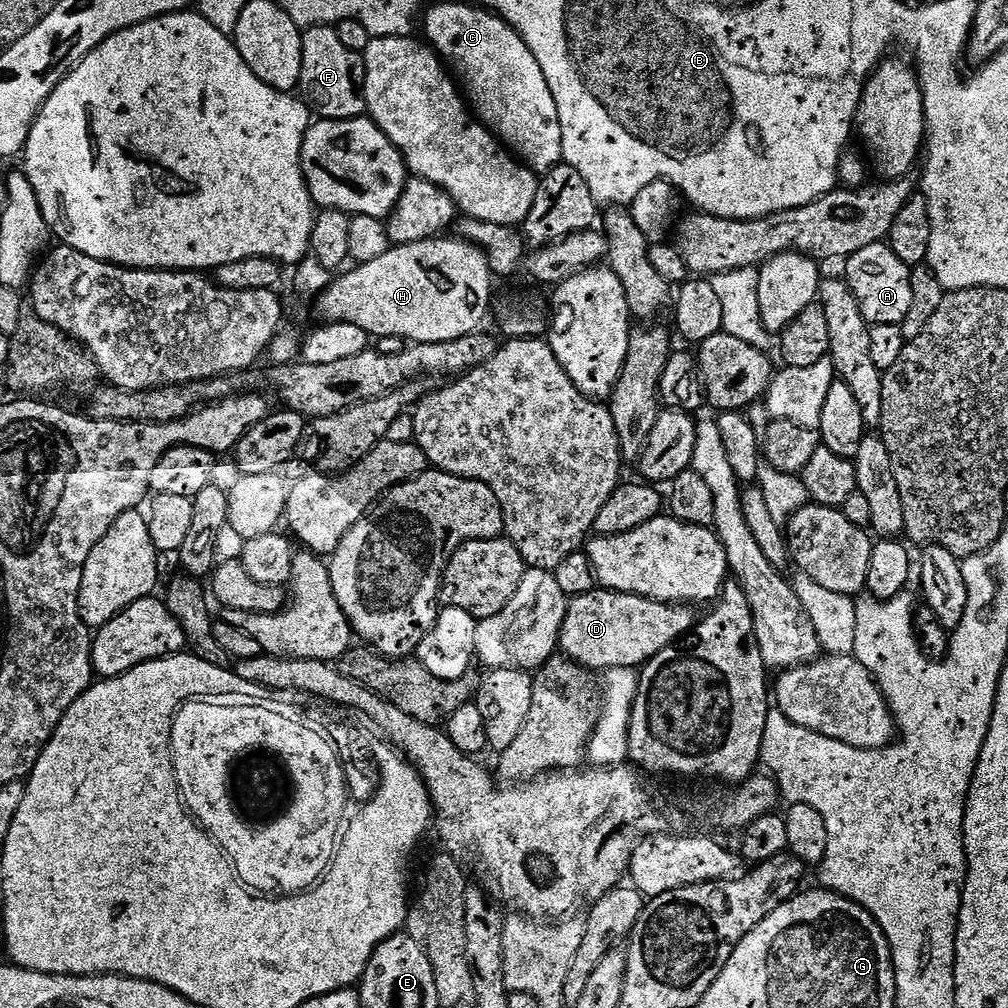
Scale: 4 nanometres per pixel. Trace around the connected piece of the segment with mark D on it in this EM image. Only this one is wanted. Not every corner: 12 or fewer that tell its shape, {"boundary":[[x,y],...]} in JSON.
{"boundary":[[629,592],[571,597],[559,651],[589,670],[635,668],[697,609]]}

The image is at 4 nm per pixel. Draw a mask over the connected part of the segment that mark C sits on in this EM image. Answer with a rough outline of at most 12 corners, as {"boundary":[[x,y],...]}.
{"boundary":[[436,4],[422,32],[480,123],[533,172],[563,161],[530,46],[501,16]]}

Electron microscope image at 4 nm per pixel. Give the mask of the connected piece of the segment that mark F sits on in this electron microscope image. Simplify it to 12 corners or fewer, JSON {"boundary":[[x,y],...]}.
{"boundary":[[303,29],[299,95],[317,117],[368,111],[361,53]]}

